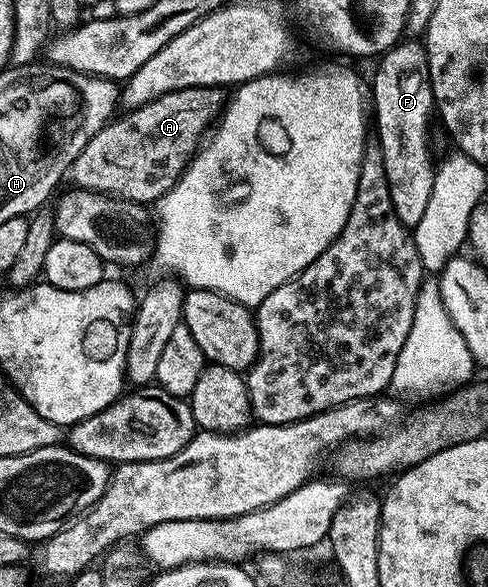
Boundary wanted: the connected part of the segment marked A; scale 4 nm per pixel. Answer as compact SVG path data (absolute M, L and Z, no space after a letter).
M192 86L186 90L167 92L137 107L136 110L122 113L122 118L114 117L106 122L99 132L95 132L95 136L87 140L83 152L75 156L73 167L68 172L68 177L73 178L72 185L79 190L90 190L95 194L111 194L128 202L156 203L157 199L162 198L177 183L182 172L189 167L189 161L202 145L203 135L218 121L226 101L227 94L224 89L216 86Z

